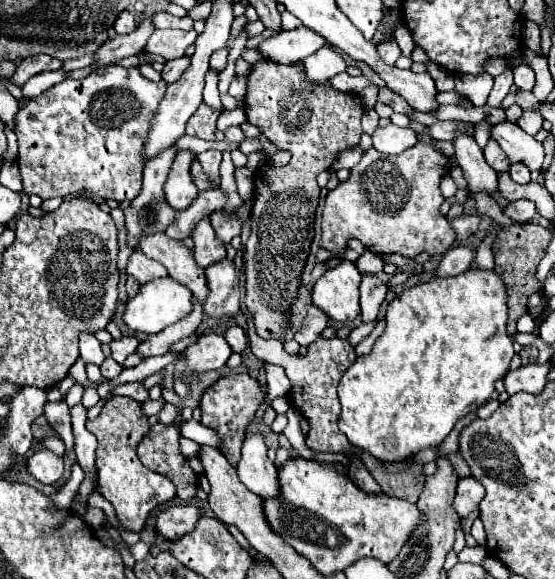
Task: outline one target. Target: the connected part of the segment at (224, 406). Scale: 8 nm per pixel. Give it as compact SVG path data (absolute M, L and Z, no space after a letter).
M237 373L237 375L227 375L227 377L221 377L219 381L215 381L209 389L205 389L205 393L199 401L199 407L203 411L201 423L207 427L213 427L219 433L219 437L225 443L221 453L229 459L231 465L239 463L245 429L253 421L253 415L259 409L259 405L263 403L263 399L265 399L265 393L263 393L263 387L259 385L259 381L247 373Z

